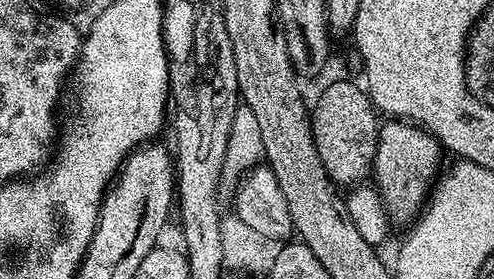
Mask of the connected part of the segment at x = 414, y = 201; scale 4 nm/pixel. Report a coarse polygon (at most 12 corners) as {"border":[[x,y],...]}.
{"border":[[381,123],[372,178],[391,223],[417,219],[443,169],[442,143]]}

